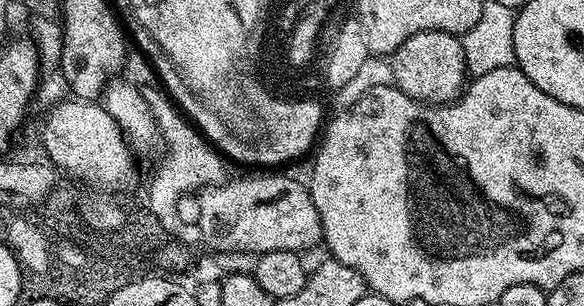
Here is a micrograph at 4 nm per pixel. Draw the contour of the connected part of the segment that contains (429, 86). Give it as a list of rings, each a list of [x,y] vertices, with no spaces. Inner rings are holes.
[[[438,30],[410,34],[410,38],[392,52],[390,71],[394,74],[395,87],[402,89],[410,98],[430,104],[453,103],[464,91],[468,76],[461,37]]]

